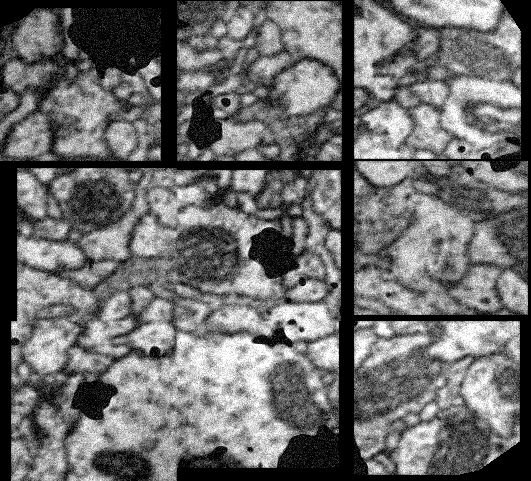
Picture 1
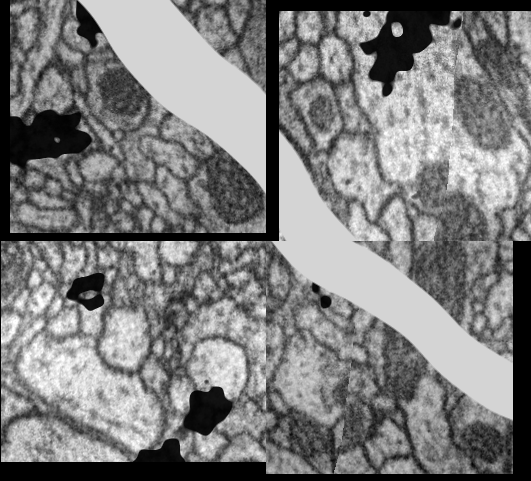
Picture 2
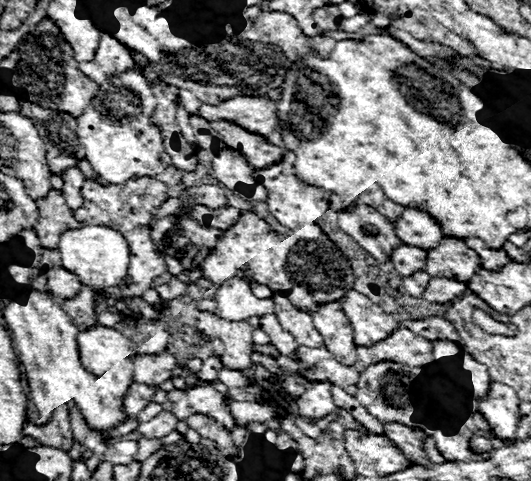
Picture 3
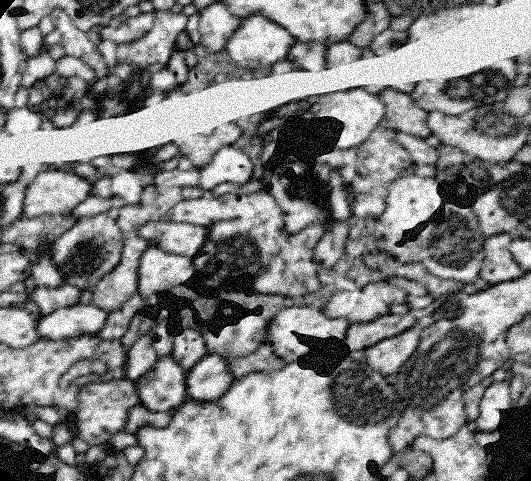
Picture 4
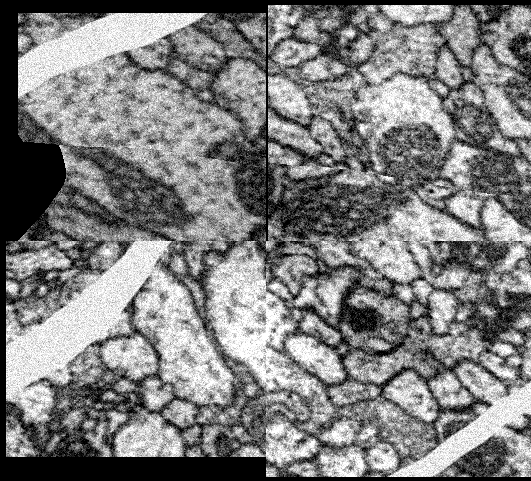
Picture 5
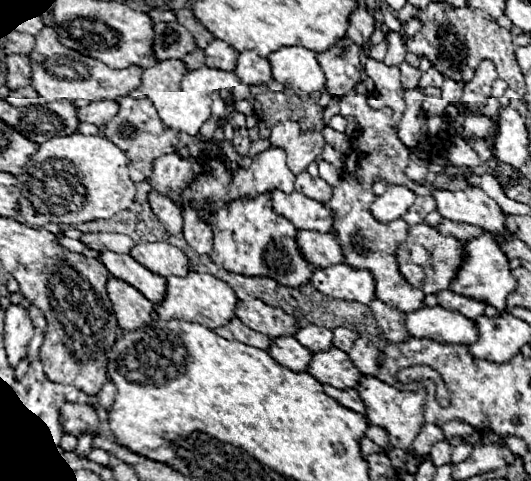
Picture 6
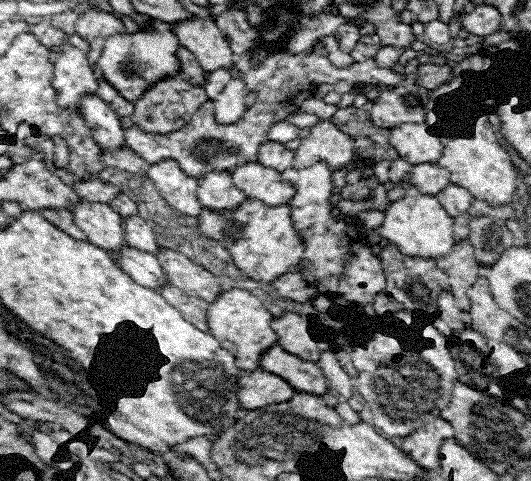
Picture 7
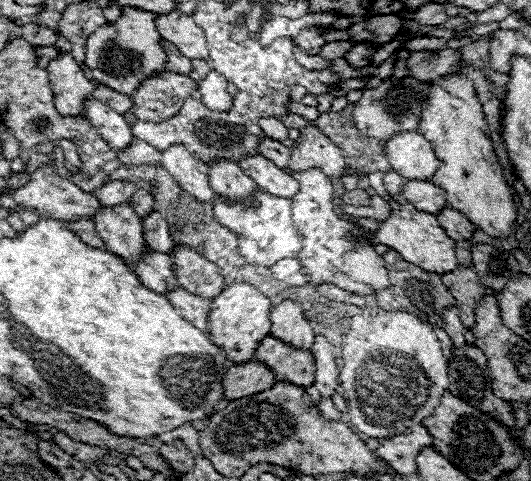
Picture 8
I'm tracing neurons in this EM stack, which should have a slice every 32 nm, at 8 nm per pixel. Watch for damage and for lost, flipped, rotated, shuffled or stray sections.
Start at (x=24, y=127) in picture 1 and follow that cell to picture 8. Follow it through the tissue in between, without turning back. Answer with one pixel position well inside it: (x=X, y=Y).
(x=182, y=31)

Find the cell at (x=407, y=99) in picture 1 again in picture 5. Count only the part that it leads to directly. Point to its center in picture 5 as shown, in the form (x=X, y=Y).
(x=192, y=436)

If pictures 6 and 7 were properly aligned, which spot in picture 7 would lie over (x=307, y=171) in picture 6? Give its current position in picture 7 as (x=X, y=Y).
(x=291, y=150)

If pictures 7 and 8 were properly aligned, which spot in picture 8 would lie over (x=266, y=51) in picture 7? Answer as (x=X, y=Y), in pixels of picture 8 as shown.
(x=235, y=44)

